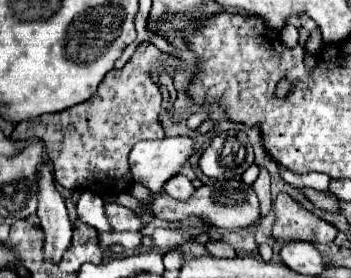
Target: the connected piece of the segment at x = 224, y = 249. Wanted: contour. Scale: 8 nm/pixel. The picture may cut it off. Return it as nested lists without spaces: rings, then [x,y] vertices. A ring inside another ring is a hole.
[[[210,241],[210,243],[206,243],[206,249],[214,257],[236,257],[234,247],[230,243],[224,243],[224,241]]]

